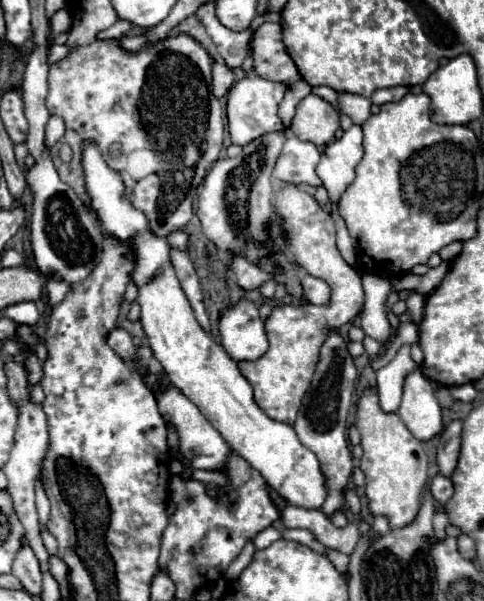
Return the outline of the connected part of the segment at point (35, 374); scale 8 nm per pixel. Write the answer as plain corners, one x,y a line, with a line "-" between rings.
31,353
31,355
29,355
27,367
29,367
29,383
31,383
31,385
43,379
43,369
41,369
41,363
39,363
39,359
37,359
37,355
35,355
35,353

